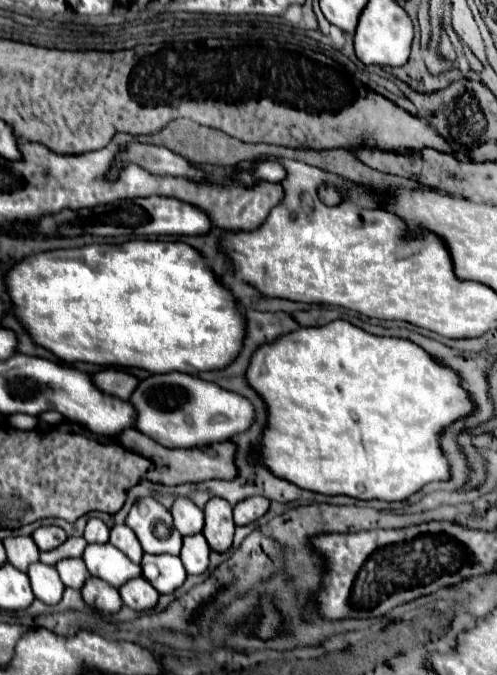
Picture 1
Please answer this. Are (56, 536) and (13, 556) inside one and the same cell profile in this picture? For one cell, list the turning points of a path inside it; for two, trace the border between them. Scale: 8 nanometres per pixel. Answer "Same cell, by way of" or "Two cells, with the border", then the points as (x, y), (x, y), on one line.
Two cells, with the border (31, 536), (31, 538), (34, 540), (34, 543), (36, 543), (38, 549), (41, 552)

